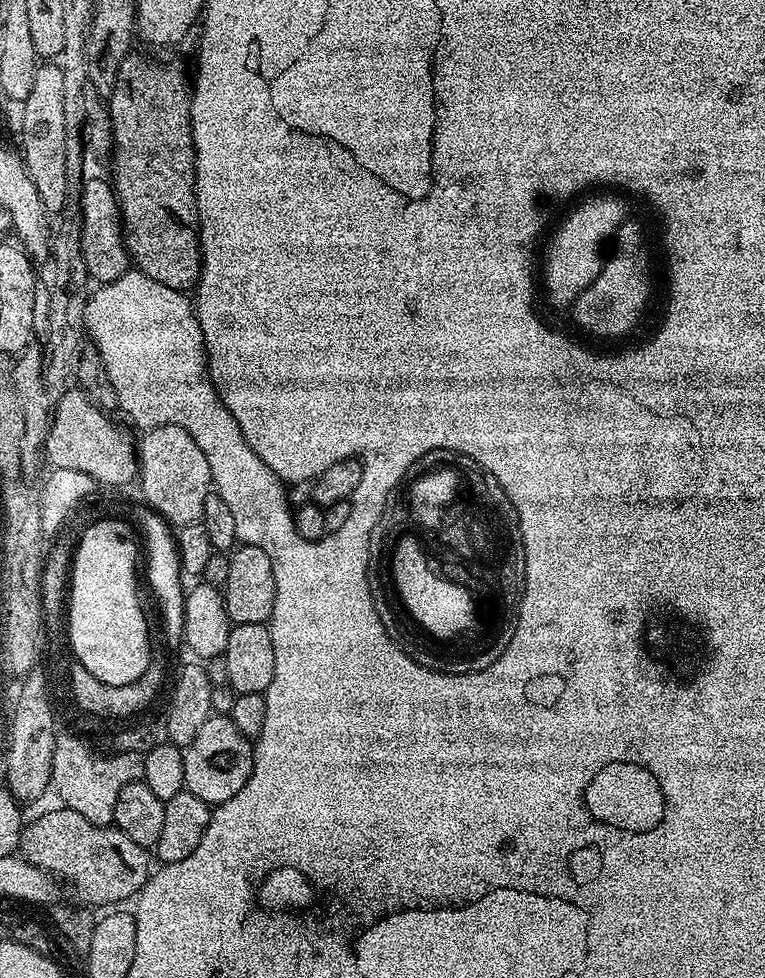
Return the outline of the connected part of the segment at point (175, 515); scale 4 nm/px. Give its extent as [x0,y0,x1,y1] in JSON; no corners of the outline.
[138,424,213,526]

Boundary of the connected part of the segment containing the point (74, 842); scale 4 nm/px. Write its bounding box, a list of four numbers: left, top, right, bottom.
[18,807,149,906]

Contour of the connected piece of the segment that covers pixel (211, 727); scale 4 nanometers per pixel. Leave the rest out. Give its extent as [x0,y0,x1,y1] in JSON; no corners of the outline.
[183,715,253,806]

